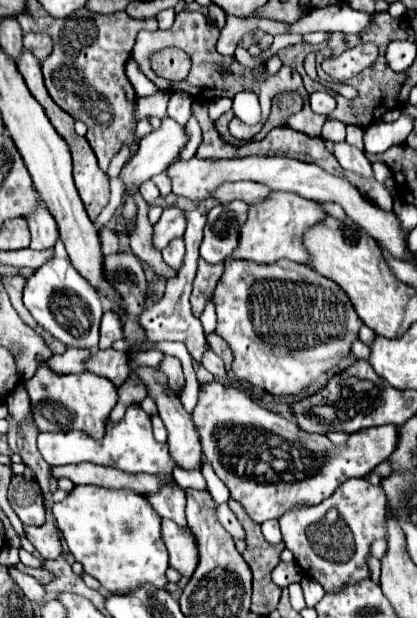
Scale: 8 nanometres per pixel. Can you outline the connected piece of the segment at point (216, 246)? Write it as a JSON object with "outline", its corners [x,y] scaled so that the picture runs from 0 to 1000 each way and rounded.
{"outline":[[[554,325],[511,335],[496,348],[492,380],[482,393],[482,416],[501,426],[540,422],[568,400],[573,367],[588,358],[592,328]]]}

